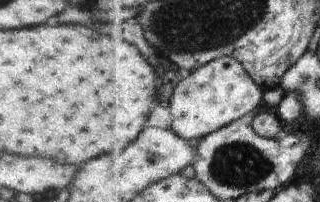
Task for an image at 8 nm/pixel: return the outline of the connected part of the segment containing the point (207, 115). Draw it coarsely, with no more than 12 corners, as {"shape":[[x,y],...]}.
{"shape":[[237,57],[175,88],[172,128],[198,142],[266,105]]}

